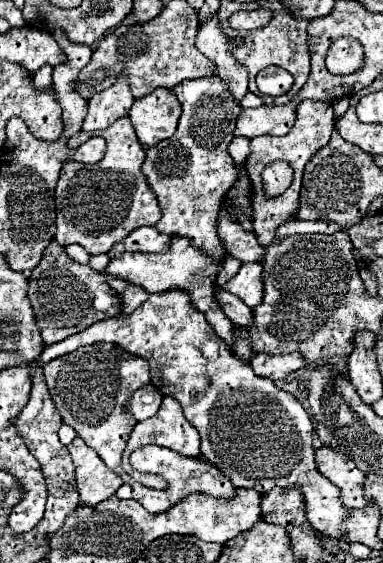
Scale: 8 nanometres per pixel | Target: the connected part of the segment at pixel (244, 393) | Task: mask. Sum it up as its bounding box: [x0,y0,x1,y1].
[34,289,348,541]

